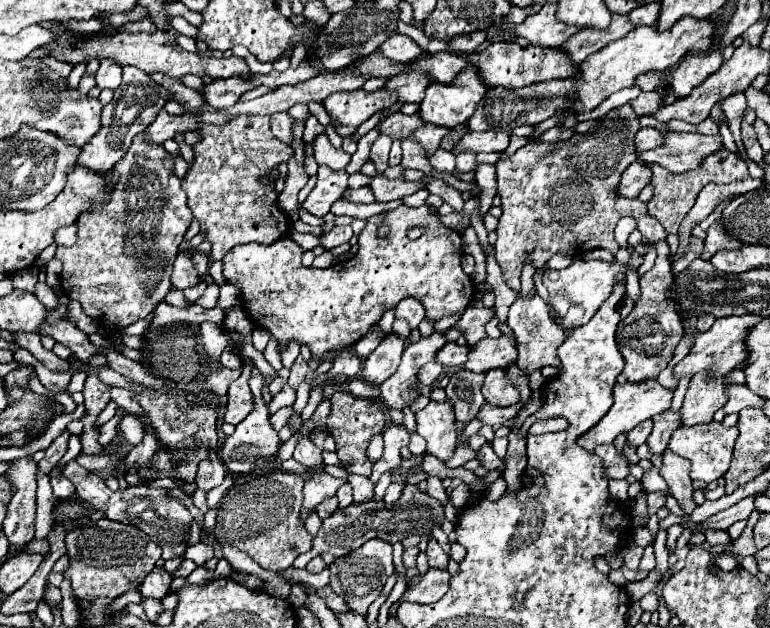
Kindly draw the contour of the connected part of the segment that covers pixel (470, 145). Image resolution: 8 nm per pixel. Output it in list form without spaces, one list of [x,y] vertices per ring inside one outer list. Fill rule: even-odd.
[[[485,131],[485,133],[467,133],[455,147],[455,155],[459,151],[473,151],[473,153],[501,153],[509,147],[511,131]]]

